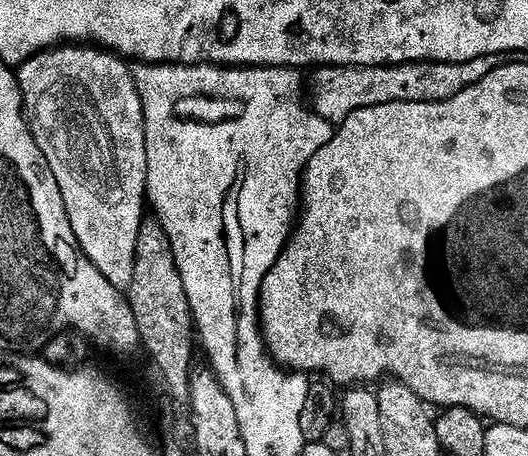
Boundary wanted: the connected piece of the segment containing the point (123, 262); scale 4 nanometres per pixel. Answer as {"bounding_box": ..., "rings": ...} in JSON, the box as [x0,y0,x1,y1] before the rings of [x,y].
{"bounding_box":[17,42,147,290],"rings":[[[83,42],[48,48],[17,68],[23,115],[61,186],[75,242],[120,290],[133,282],[137,230],[147,204],[145,118],[131,70],[124,57]]]}

